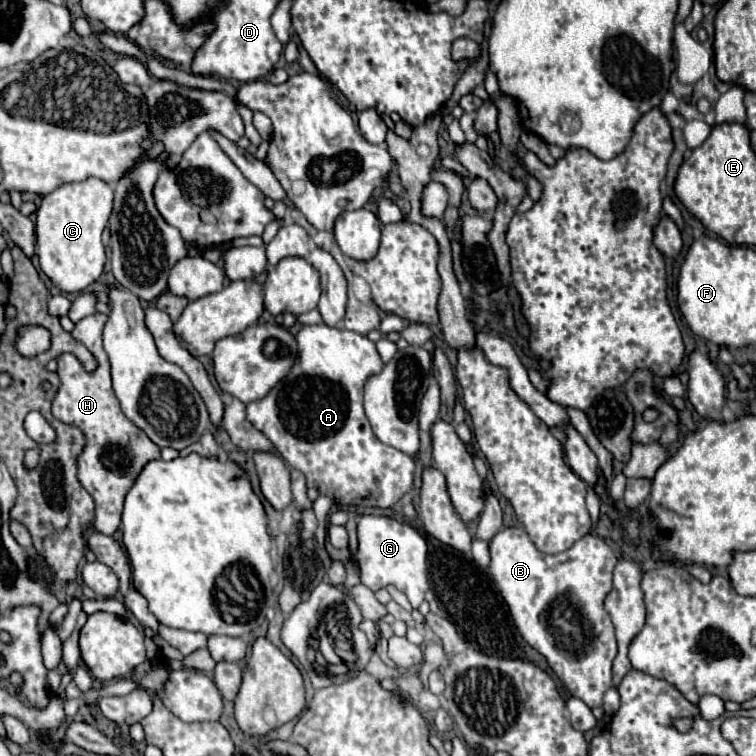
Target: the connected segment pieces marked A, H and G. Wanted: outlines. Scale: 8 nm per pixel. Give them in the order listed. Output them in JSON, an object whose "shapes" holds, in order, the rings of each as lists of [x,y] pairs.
{"shapes":[[[[327,324],[303,326],[295,338],[297,362],[265,398],[247,404],[249,422],[273,442],[277,452],[281,452],[291,468],[305,474],[307,486],[315,486],[321,494],[329,496],[337,504],[391,508],[403,498],[403,494],[413,488],[415,462],[409,454],[393,446],[385,446],[373,434],[369,420],[365,418],[363,380],[383,368],[383,362],[375,350],[375,342],[371,342],[363,334],[343,328],[331,328]]],[[[91,314],[89,318],[83,318],[81,322],[77,322],[75,330],[71,332],[97,358],[99,368],[93,374],[87,374],[81,362],[73,354],[57,356],[57,364],[59,364],[57,374],[59,374],[61,386],[53,398],[53,416],[65,424],[77,426],[85,434],[87,442],[85,442],[83,452],[77,458],[77,478],[81,486],[95,500],[95,518],[91,522],[91,528],[95,528],[101,534],[111,536],[121,526],[121,510],[123,510],[123,500],[125,500],[127,490],[135,482],[141,468],[149,460],[159,458],[159,446],[121,412],[119,400],[111,386],[109,360],[103,350],[105,322],[107,322],[105,314]]],[[[365,514],[357,524],[359,544],[353,554],[353,560],[359,566],[361,582],[371,590],[381,590],[387,586],[395,586],[405,592],[411,606],[419,608],[423,602],[425,590],[429,588],[429,572],[427,572],[427,542],[412,526],[397,522],[396,519],[384,516]]]]}

